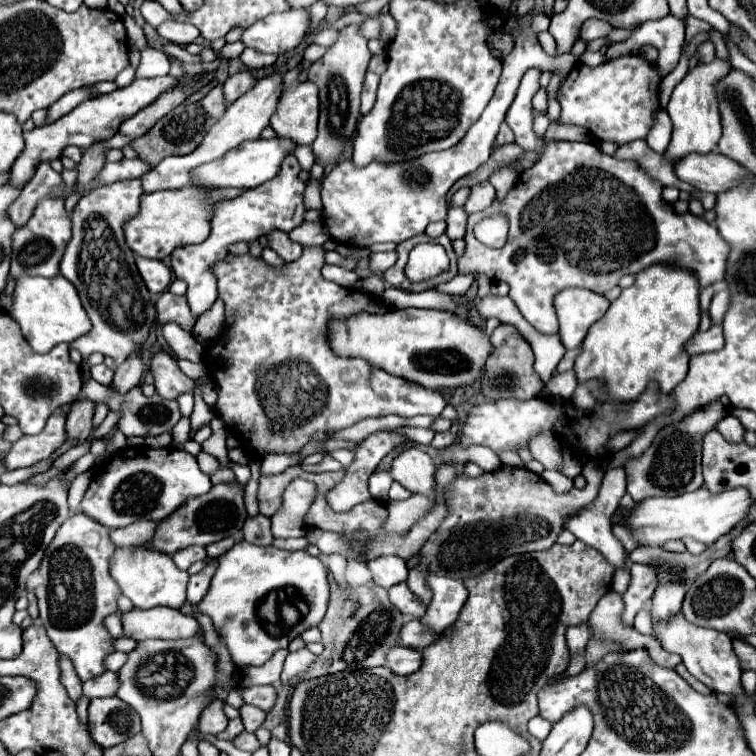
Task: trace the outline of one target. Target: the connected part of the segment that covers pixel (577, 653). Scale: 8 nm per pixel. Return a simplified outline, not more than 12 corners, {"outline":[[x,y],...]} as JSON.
{"outline":[[589,623],[567,631],[571,665],[565,675],[585,669],[583,649],[591,637]]}

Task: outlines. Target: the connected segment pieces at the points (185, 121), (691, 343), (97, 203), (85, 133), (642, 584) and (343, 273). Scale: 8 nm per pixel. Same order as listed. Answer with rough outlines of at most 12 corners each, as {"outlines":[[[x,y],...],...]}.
{"outlines":[[[217,85],[175,107],[131,147],[153,169],[187,155],[227,109]],[[723,329],[697,331],[685,343],[693,355],[719,351],[725,345]],[[139,179],[85,193],[61,275],[93,329],[83,359],[117,365],[157,319],[123,223]],[[135,79],[35,127],[11,167],[23,189],[41,161],[111,139],[163,91],[191,79]],[[633,563],[621,623],[633,627],[655,587],[655,571]],[[323,265],[323,277],[351,289],[357,281],[355,271],[339,265]]]}

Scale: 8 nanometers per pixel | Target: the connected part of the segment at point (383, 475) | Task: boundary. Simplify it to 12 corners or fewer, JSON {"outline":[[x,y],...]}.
{"outline":[[375,471],[369,479],[371,497],[387,501],[389,471]]}

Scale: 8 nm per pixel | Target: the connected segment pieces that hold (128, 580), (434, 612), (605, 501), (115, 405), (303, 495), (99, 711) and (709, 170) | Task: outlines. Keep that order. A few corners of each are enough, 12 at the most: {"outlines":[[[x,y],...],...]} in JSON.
{"outlines":[[[117,547],[111,577],[135,607],[185,603],[189,573],[151,547]],[[443,575],[427,581],[433,599],[421,623],[451,627],[467,601],[463,581]],[[623,467],[609,469],[599,495],[565,517],[563,529],[603,553],[625,561],[611,533],[611,517],[625,495]],[[91,377],[81,397],[121,417],[123,435],[161,435],[181,419],[177,401],[145,397],[139,387],[111,393]],[[291,481],[271,517],[275,537],[303,537],[315,485]],[[117,697],[91,699],[91,737],[103,749],[141,731]],[[717,151],[685,155],[673,169],[705,193],[727,191],[743,177],[739,163]]]}

